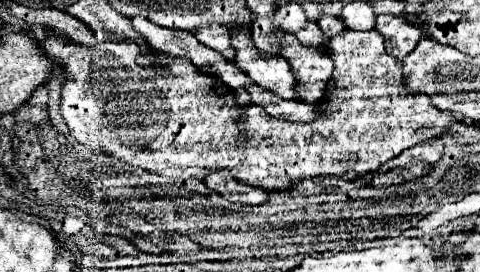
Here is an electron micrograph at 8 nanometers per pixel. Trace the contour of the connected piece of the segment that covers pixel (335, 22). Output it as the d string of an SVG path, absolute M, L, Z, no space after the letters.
M322 17L322 23L318 23L318 25L326 37L332 37L334 33L340 33L342 29L346 29L340 17Z

